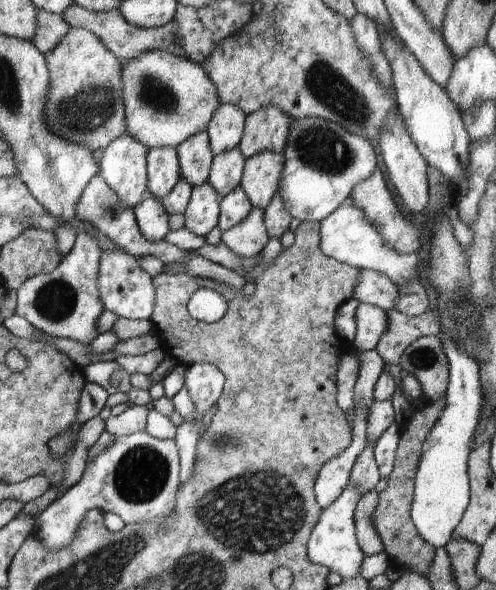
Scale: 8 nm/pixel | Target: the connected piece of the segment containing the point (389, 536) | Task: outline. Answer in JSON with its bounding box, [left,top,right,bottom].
[372,396,445,574]

